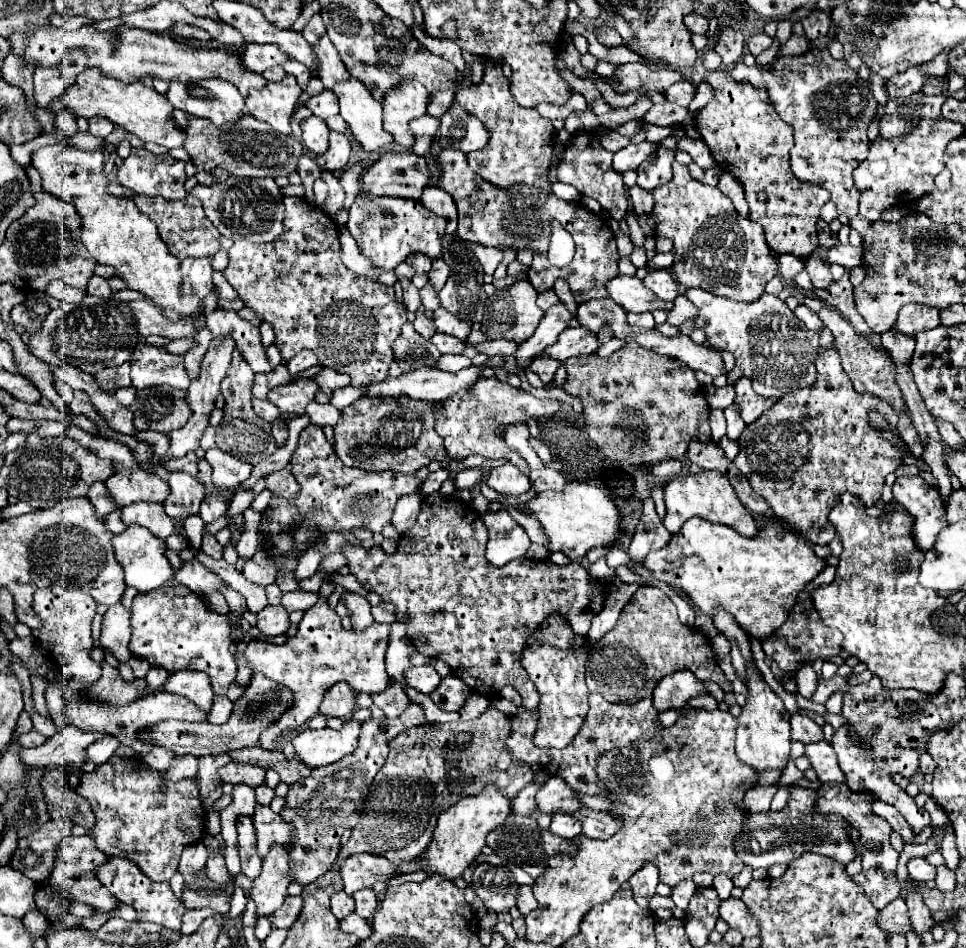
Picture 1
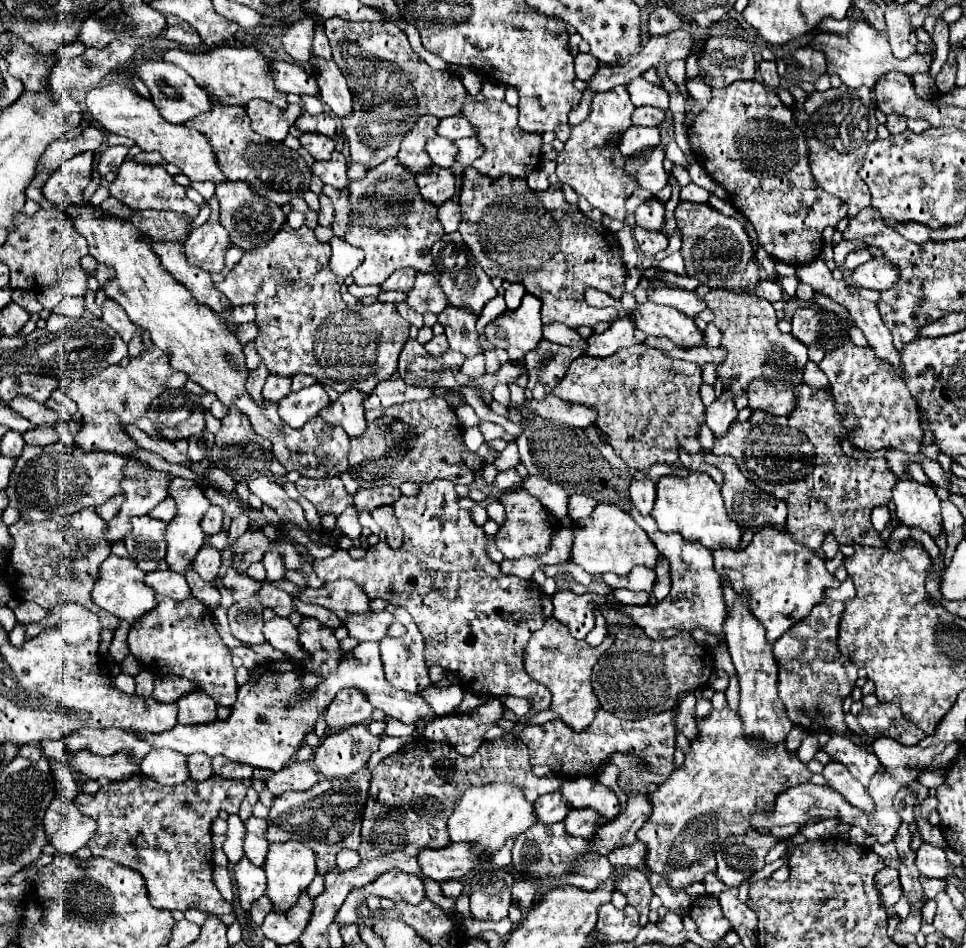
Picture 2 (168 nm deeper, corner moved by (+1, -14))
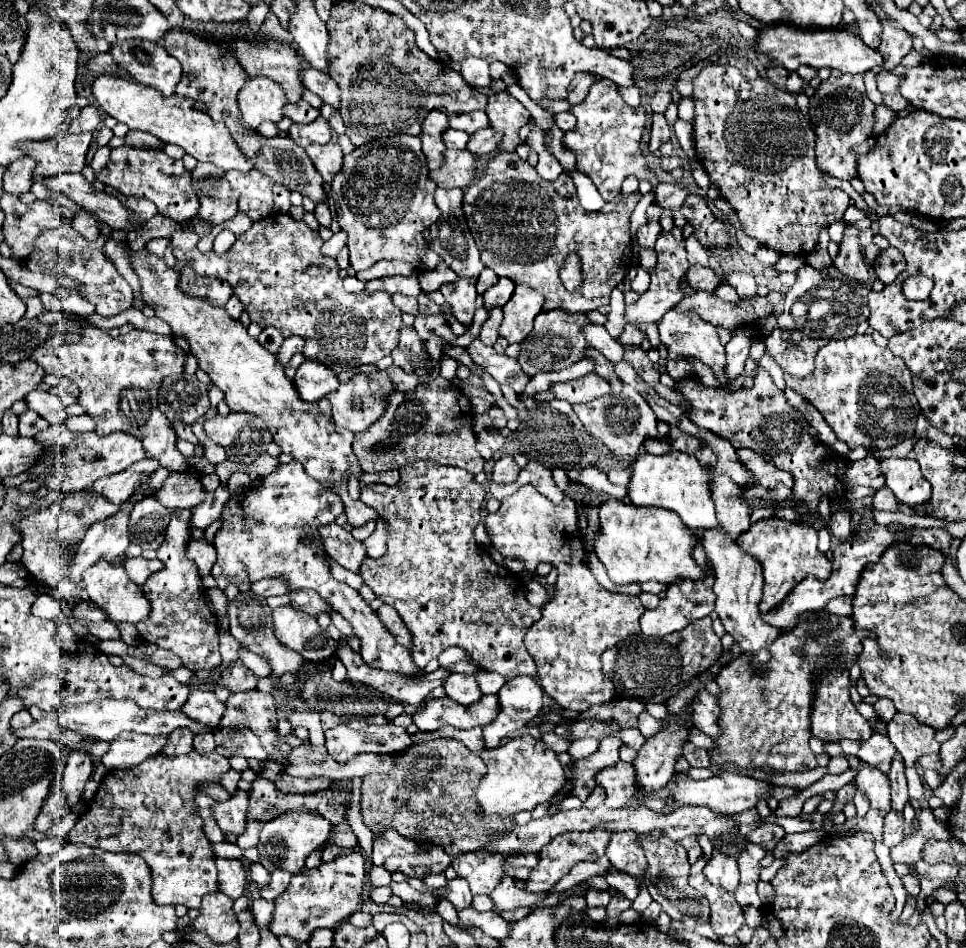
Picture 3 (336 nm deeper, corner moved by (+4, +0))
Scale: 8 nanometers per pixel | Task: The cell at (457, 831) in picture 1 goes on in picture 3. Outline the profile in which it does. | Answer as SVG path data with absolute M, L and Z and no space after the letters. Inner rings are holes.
M445 726L432 732L418 731L411 735L412 744L433 741L440 737L458 739L475 755L484 759L488 771L480 779L480 785L474 789L474 799L478 803L480 815L516 815L518 811L532 811L536 805L550 801L566 781L564 767L558 763L556 753L548 749L544 743L536 743L530 735L522 733L510 739L508 743L500 745L498 749L484 751L483 731L481 727L468 730L453 729L452 726Z

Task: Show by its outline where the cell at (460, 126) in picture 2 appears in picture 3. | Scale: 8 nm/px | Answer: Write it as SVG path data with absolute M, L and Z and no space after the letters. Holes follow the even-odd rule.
M486 111L462 113L462 115L456 115L456 117L448 117L448 125L452 129L474 133L474 131L480 131L480 129L488 127L488 117L486 117Z

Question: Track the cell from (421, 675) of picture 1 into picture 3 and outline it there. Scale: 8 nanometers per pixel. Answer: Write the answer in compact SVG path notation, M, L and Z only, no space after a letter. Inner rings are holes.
M452 673L446 681L444 681L444 691L446 695L460 703L460 705L470 705L470 703L476 703L482 693L480 693L480 687L476 683L476 677L474 675L460 675L460 673Z

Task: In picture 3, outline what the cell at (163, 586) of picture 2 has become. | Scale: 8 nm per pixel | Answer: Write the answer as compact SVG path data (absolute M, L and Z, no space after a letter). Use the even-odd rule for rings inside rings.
M136 557L136 559L126 559L124 563L130 579L136 583L136 585L144 585L144 581L154 573L148 565L148 561L144 557Z

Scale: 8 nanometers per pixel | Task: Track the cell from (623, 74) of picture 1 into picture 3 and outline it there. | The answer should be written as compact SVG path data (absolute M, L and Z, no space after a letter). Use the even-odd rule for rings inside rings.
M598 79L590 87L588 97L580 105L574 105L574 115L578 123L574 129L564 133L564 147L576 155L578 171L586 173L592 179L604 201L612 201L620 193L624 179L630 175L634 175L638 181L650 181L652 187L658 187L660 179L640 149L646 111L644 107L628 107L620 97L618 85L614 81Z

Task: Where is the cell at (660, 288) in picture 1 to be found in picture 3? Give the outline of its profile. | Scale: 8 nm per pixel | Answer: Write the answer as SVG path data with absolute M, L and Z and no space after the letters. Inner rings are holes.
M694 265L686 273L686 285L692 291L714 291L716 285L720 285L720 283L722 283L722 279L710 267Z

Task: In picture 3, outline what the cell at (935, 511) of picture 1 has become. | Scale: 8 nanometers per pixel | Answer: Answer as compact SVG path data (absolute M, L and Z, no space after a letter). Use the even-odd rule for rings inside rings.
M882 459L880 469L886 477L886 487L892 489L900 503L910 507L928 503L928 497L932 495L932 485L922 475L920 465L914 459Z

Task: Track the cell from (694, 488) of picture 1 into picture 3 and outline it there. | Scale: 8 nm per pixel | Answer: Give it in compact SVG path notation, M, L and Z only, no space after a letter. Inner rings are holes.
M672 451L670 455L642 453L632 463L632 479L628 485L628 499L634 505L652 505L672 509L690 529L712 529L718 525L712 501L712 485L708 485L708 469L696 457Z

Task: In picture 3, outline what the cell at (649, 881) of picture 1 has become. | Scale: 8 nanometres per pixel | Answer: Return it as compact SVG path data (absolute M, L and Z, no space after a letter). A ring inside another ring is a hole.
M632 831L614 833L606 847L606 857L612 861L614 867L622 869L624 873L628 873L636 879L644 879L646 859L644 859L642 849L636 843L636 839L638 839L638 835Z

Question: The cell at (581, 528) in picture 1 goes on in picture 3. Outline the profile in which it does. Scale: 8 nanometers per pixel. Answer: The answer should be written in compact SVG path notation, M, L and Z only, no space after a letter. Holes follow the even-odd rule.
M606 499L600 503L598 517L600 535L594 539L594 551L610 571L610 579L614 583L658 581L668 585L676 577L698 579L704 575L692 557L696 537L680 517L676 517L676 513L660 507L636 507L632 503Z

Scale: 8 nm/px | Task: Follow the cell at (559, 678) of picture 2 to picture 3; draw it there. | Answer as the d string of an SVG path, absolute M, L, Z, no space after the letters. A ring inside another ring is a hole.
M522 485L514 495L502 501L500 509L492 515L484 517L486 531L490 535L492 547L498 549L504 557L518 557L524 559L525 569L535 570L535 561L548 561L558 571L558 585L554 591L554 597L542 607L542 619L536 621L526 637L526 649L536 661L538 667L538 683L540 687L564 709L570 711L588 711L592 705L602 705L614 699L614 685L608 681L608 677L602 673L600 667L600 653L614 645L616 641L624 639L626 635L640 633L640 615L644 613L644 607L638 597L622 595L606 591L598 585L594 575L584 563L584 547L582 547L582 535L576 525L578 513L572 499L564 499L560 505L554 505L550 499L546 499L542 493L538 493L532 485Z

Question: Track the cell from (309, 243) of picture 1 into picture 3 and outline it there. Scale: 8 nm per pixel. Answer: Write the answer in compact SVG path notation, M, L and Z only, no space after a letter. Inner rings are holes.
M270 213L266 219L254 223L242 237L238 237L226 255L216 255L216 253L204 255L198 253L196 249L192 251L174 249L174 255L178 261L192 261L192 269L198 275L228 281L234 289L234 295L244 305L244 311L262 329L272 325L280 329L284 337L288 335L302 337L306 341L306 359L324 361L324 365L328 365L328 369L334 369L334 373L346 373L352 371L352 367L376 363L394 351L402 327L402 311L396 309L396 305L392 305L390 295L384 291L374 291L372 295L366 291L346 293L342 287L342 279L338 275L336 259L320 253L322 243L324 241L320 233L316 229L310 229L304 221L292 219L288 213Z

